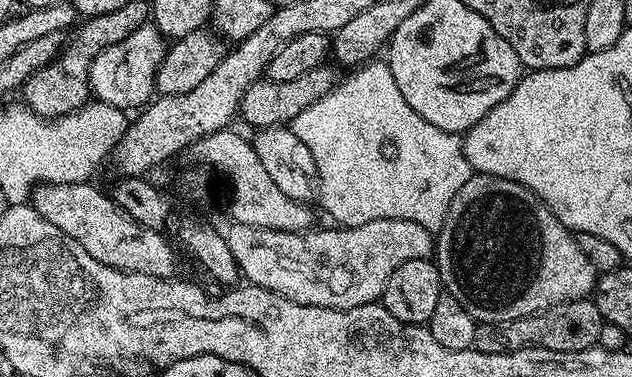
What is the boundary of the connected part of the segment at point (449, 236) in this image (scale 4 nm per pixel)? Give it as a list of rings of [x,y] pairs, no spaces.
[[[471,174],[470,180],[464,185],[464,189],[460,189],[460,193],[456,193],[456,197],[452,197],[452,205],[448,209],[444,225],[436,235],[436,262],[445,294],[456,297],[456,301],[460,301],[460,305],[464,305],[464,309],[468,309],[468,313],[478,323],[512,321],[520,317],[537,315],[539,311],[546,311],[552,305],[587,298],[593,292],[594,284],[597,283],[600,272],[592,265],[592,261],[588,261],[588,257],[584,257],[584,252],[580,250],[580,245],[576,245],[574,236],[575,232],[565,227],[524,185],[511,179],[501,179],[495,175]]]

